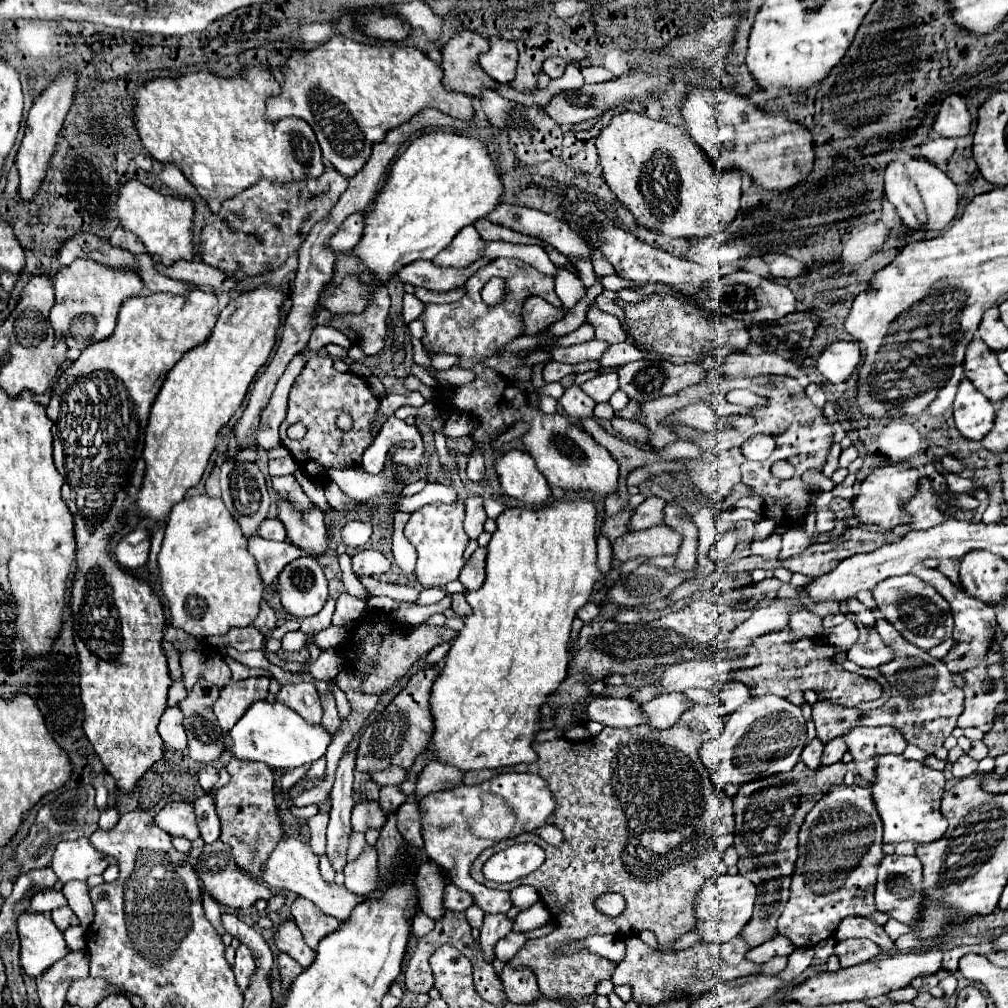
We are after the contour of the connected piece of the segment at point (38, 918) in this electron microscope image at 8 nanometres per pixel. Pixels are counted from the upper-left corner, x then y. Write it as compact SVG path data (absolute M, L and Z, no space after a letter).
M19 914L17 932L21 940L21 966L29 976L43 974L55 960L61 960L69 952L63 934L45 914Z

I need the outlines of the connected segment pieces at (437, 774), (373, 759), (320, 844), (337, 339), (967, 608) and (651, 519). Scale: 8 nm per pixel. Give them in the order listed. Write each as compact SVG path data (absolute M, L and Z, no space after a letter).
M433 760L423 768L419 782L417 782L417 788L415 788L415 794L417 794L417 798L421 798L425 794L443 790L445 784L459 786L463 782L463 776L465 776L463 770L459 770L451 764L443 764L439 760Z
M437 664L413 674L409 684L389 702L389 706L381 714L381 720L373 720L365 728L357 750L357 770L383 770L391 764L397 764L399 768L409 768L415 762L415 758L429 748L429 740L433 738L433 714L429 710L429 698L431 686L437 680L439 670L441 666Z
M315 814L311 818L307 818L307 828L309 828L309 844L313 848L313 852L321 858L325 854L325 828L329 822L329 814Z
M315 326L313 328L313 334L311 334L311 340L307 342L305 350L321 350L323 346L327 344L339 344L343 348L349 348L351 342L349 338L345 338L341 332L337 332L335 328L329 328L329 326Z
M927 568L925 570L927 582L933 584L933 588L949 602L951 610L953 610L953 620L955 620L955 628L953 628L953 640L957 642L951 652L945 656L945 664L951 672L959 672L965 676L967 686L965 686L965 710L959 716L957 726L959 728L969 728L975 726L983 732L989 732L993 728L995 720L995 708L999 702L1005 700L1005 684L1003 680L999 680L1001 674L1001 642L1005 638L1005 634L1001 632L1001 628L995 622L995 614L993 608L977 598L971 598L969 594L965 594L963 590L959 590L957 586L953 586L939 570L935 568Z
M649 496L631 516L629 520L629 530L645 530L651 526L661 524L663 520L663 506L665 500L659 496Z

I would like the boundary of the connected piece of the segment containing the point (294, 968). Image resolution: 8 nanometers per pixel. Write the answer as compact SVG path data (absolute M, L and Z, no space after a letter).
M279 952L279 972L281 972L281 982L283 988L287 990L289 984L293 982L293 978L297 978L297 974L301 974L301 966L297 962L293 962L293 958L285 952Z

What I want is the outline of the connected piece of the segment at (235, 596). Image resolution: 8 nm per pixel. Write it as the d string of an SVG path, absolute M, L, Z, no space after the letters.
M191 496L173 506L157 562L175 628L193 636L219 636L231 626L249 626L257 618L263 582L247 550L247 538L221 498Z

